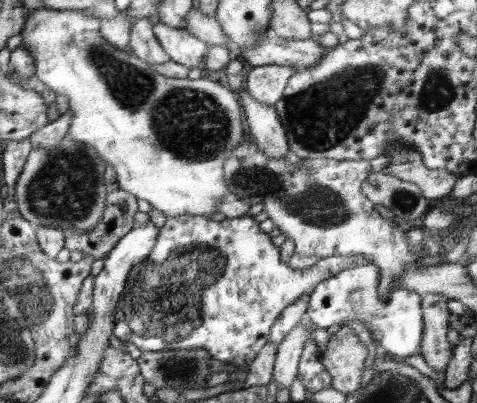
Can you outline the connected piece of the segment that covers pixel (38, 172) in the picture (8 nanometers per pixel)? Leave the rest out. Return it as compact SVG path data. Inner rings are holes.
M68 134L50 150L33 146L21 168L20 180L17 182L15 192L20 216L28 219L28 222L37 228L55 226L61 228L64 233L71 228L82 232L92 230L101 222L107 207L107 188L104 178L107 165L107 162L99 157L92 146L78 142Z

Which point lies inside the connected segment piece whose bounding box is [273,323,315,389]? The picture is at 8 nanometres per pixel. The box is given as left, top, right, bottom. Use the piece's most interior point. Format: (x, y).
(288, 354)

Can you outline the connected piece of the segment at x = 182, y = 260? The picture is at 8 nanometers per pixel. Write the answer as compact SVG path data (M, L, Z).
M183 215L180 217L167 217L165 224L159 230L159 237L151 255L145 261L134 266L131 270L131 274L127 280L127 291L120 302L118 314L115 315L116 326L114 334L116 338L119 338L121 341L131 342L143 351L156 352L160 349L176 350L203 348L210 353L211 358L215 358L216 360L224 360L224 362L234 363L235 365L249 364L254 360L254 357L260 350L262 350L262 347L271 340L271 329L277 322L276 316L282 315L283 311L287 309L288 306L295 305L304 294L312 293L316 286L320 285L320 282L327 281L328 278L340 274L342 270L346 270L346 268L350 268L350 266L358 266L358 264L370 264L370 261L366 261L366 257L362 255L334 256L320 259L316 265L304 271L296 270L296 268L288 268L286 264L280 262L280 250L278 250L278 246L274 246L272 240L270 240L270 236L264 234L264 232L258 228L258 224L256 224L256 220L252 216L242 218L226 217L223 222L212 220L204 216Z

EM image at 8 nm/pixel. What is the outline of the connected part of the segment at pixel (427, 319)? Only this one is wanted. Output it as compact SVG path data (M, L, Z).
M440 294L422 296L423 320L425 329L422 338L422 360L436 372L446 372L450 360L450 345L447 330L452 327L453 314L448 310L448 299Z

